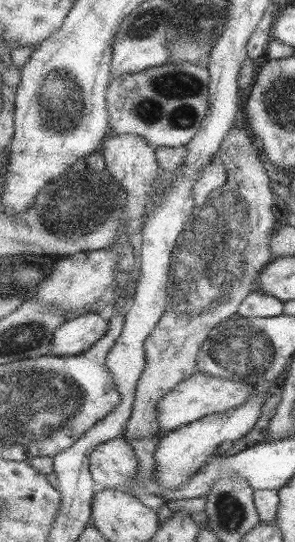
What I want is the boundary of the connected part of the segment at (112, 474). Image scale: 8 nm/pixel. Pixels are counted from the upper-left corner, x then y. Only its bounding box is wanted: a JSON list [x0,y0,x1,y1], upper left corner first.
[90,436,139,490]

